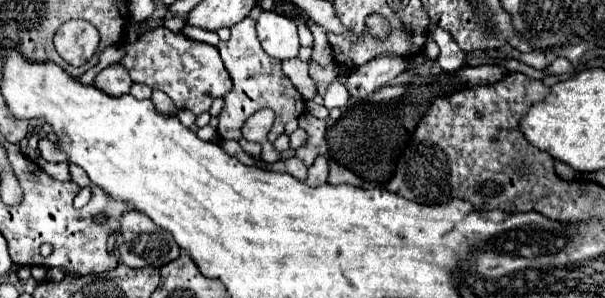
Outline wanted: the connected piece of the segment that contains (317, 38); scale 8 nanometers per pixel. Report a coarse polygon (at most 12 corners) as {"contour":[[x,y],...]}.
{"contour":[[307,23],[314,36],[312,61],[320,67],[334,63],[332,47],[322,27]]}

